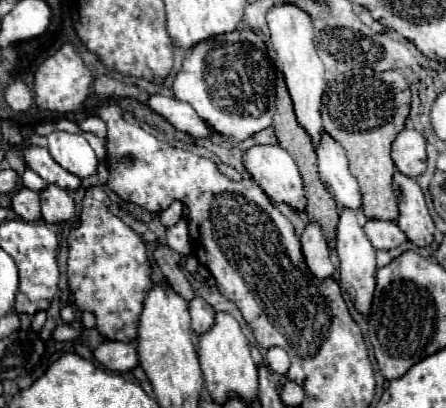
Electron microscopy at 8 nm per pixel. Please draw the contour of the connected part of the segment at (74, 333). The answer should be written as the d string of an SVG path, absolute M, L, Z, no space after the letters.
M58 326L54 330L54 338L60 340L60 342L74 342L74 340L80 340L82 338L82 330L76 330L72 326Z

